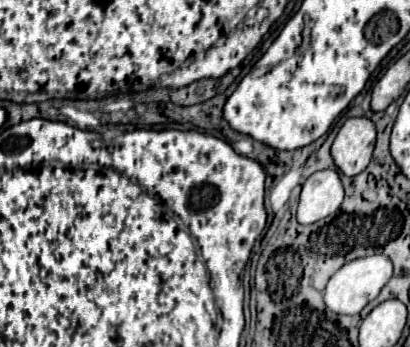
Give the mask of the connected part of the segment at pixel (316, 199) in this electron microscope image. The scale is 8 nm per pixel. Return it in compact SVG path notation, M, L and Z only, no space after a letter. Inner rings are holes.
M336 170L314 172L302 186L298 202L298 222L312 224L334 214L344 200L344 188Z

